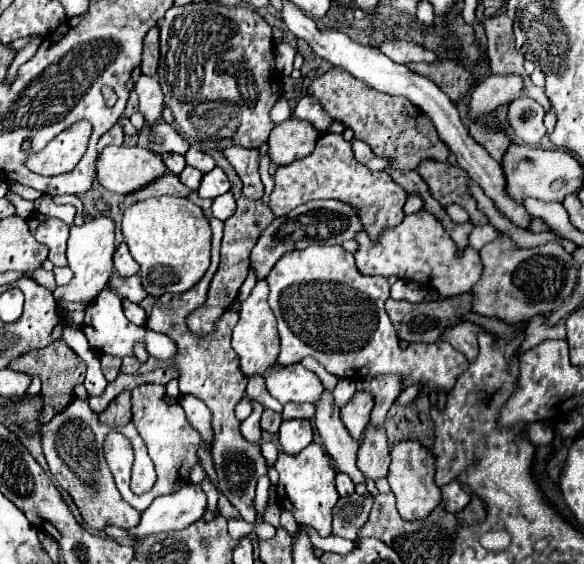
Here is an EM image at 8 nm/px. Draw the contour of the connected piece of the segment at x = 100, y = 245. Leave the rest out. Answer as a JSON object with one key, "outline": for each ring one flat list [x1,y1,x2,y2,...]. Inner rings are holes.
{"outline":[[42,195,40,198,34,201,34,208,36,212,40,212,46,216,60,218,65,223,70,225,70,234,69,241,67,241,67,259,69,259,69,269,73,271,73,279,65,285,65,287,57,287,55,289,55,301,75,301,75,303,83,303,83,305,89,305,103,289,105,289,105,285,107,285,107,281,109,281,109,277,113,275,113,253,115,253,115,223,113,223,113,219,111,217,97,217,97,219,91,219,91,221,87,221,85,225,81,225,81,227,77,227,74,225,74,211,73,209,68,210,68,206,72,206,70,204,67,205,58,205,54,203,52,198,49,195]]}

